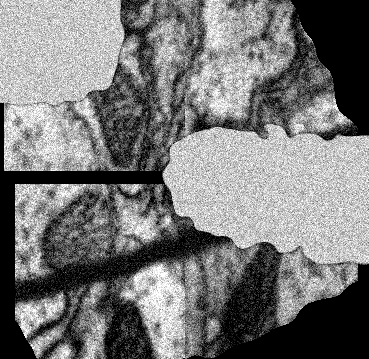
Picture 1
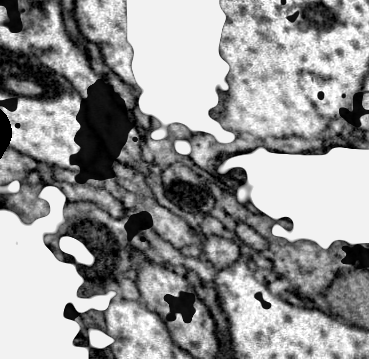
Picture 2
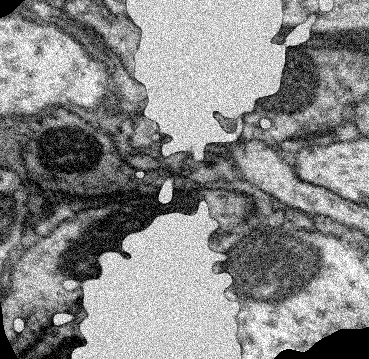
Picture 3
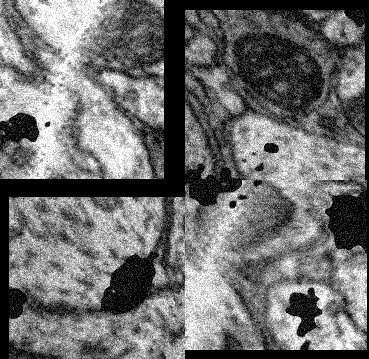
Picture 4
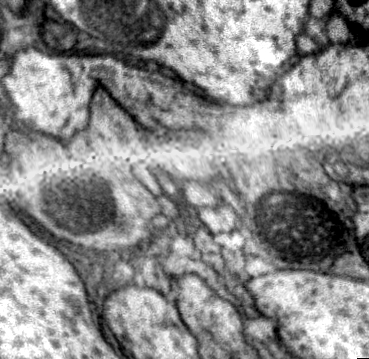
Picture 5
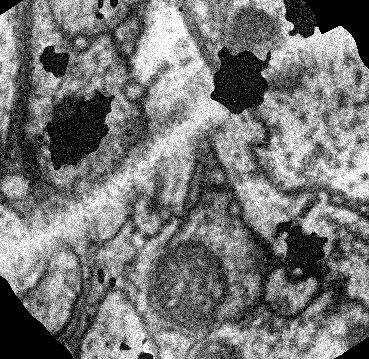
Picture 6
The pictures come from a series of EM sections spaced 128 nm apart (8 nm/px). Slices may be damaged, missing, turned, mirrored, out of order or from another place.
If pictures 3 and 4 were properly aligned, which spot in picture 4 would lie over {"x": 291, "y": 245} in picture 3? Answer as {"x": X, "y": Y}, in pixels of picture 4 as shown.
{"x": 108, "y": 42}

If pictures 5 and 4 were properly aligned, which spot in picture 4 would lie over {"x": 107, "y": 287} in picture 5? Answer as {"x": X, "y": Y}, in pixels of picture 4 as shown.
{"x": 270, "y": 302}

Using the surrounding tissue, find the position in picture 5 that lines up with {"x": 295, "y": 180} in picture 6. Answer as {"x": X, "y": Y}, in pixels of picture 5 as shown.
{"x": 236, "y": 85}

